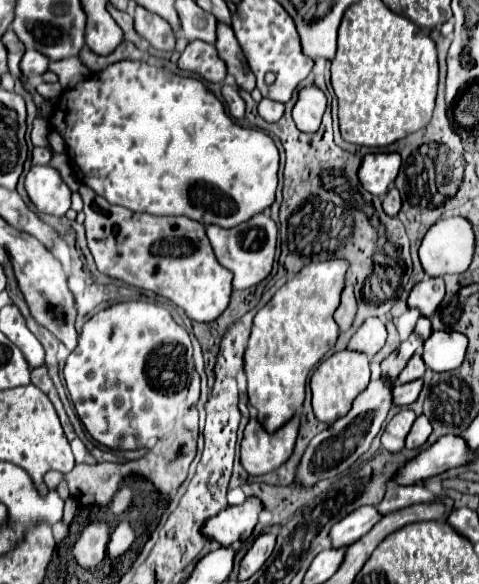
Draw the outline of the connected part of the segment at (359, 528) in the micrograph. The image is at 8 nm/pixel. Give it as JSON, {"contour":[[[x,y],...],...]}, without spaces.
{"contour":[[[364,505],[356,511],[352,511],[348,517],[338,521],[332,527],[332,547],[352,545],[360,537],[364,537],[384,515],[374,505]]]}

